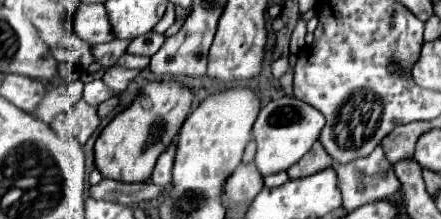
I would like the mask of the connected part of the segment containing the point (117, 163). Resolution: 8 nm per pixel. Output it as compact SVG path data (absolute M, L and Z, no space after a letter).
M149 82L135 102L117 114L95 142L95 166L103 178L147 182L159 154L183 126L193 102L193 90L177 82Z

